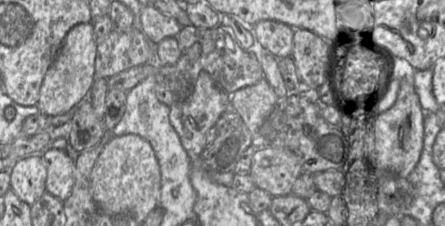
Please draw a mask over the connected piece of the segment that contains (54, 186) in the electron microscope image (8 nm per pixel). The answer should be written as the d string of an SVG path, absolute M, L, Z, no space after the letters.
M46 150L41 155L46 166L46 193L65 200L71 193L75 179L75 160L63 150Z

